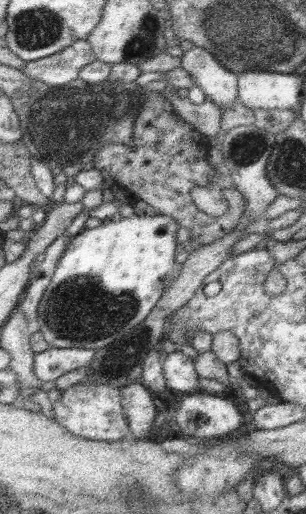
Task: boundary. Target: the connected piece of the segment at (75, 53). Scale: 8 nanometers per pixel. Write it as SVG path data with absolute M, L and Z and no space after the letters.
M86 39L76 40L60 52L25 61L20 72L34 81L57 87L77 80L80 69L94 60L89 42Z

